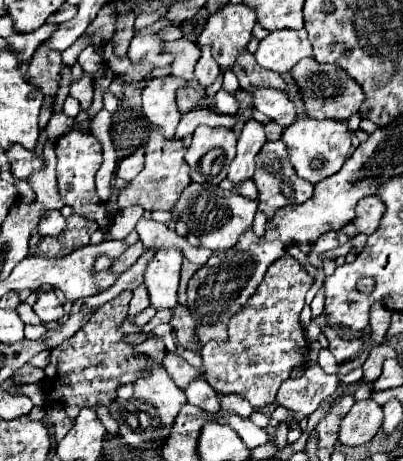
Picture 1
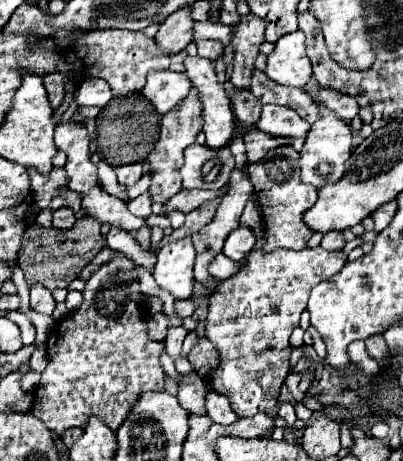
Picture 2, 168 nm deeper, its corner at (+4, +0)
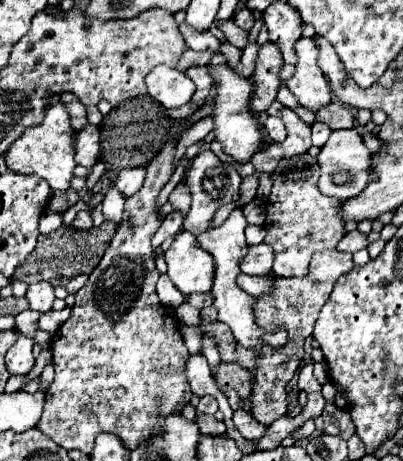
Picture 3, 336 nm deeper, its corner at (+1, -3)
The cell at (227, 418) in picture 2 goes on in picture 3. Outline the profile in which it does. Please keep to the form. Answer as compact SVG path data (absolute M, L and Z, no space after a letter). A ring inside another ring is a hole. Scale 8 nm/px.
M235 410L235 412L233 412L233 424L235 424L235 428L239 430L239 434L241 434L243 438L247 438L247 440L255 440L255 438L263 436L263 432L265 432L265 426L259 424L259 422L257 422L249 412L245 412L245 410Z

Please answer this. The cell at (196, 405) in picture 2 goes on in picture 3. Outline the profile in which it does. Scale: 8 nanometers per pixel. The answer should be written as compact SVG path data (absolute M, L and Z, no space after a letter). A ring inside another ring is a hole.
M201 414L201 416L195 418L195 422L197 422L201 434L225 434L225 430L227 430L225 424L219 422L219 420L217 420L215 416L211 416L211 414Z

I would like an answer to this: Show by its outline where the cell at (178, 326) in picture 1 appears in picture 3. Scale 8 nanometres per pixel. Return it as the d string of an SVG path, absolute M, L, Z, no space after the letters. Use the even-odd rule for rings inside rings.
M219 362L213 370L213 380L217 388L227 396L233 410L251 410L251 384L253 376L249 370L241 368L237 362Z

